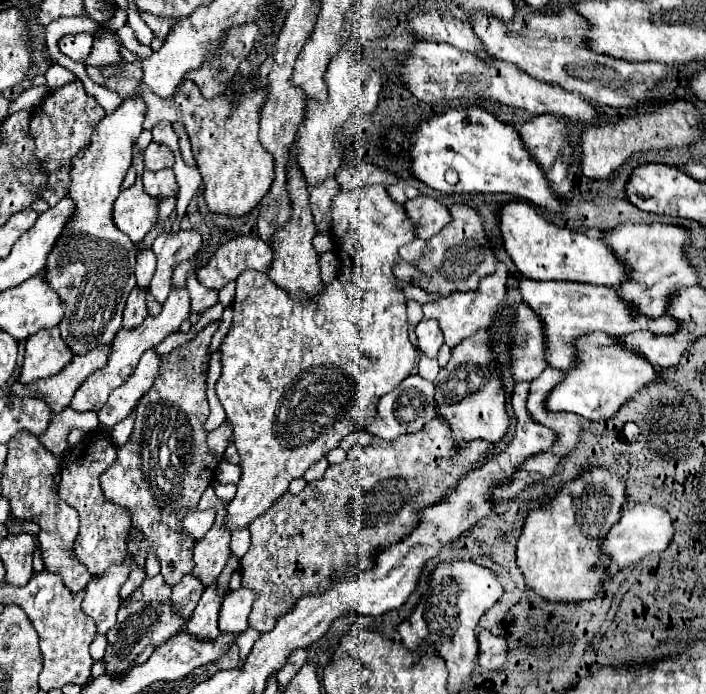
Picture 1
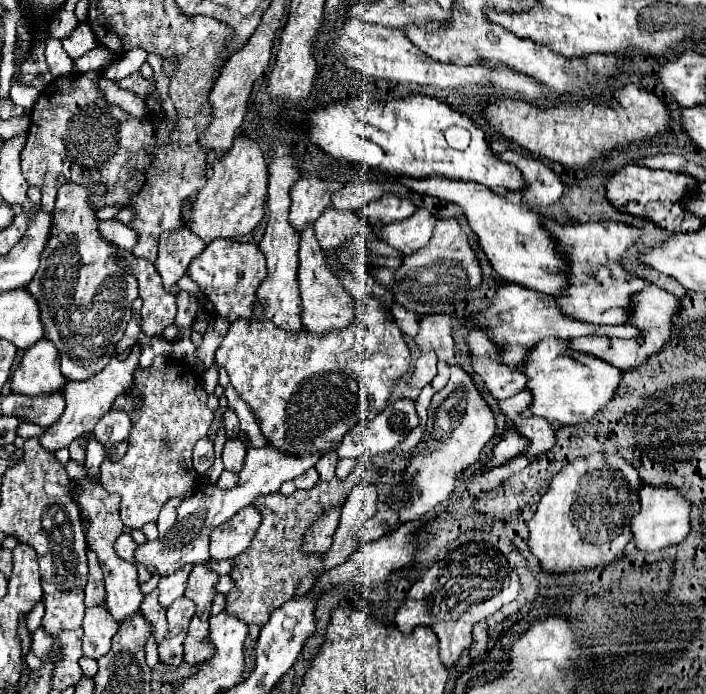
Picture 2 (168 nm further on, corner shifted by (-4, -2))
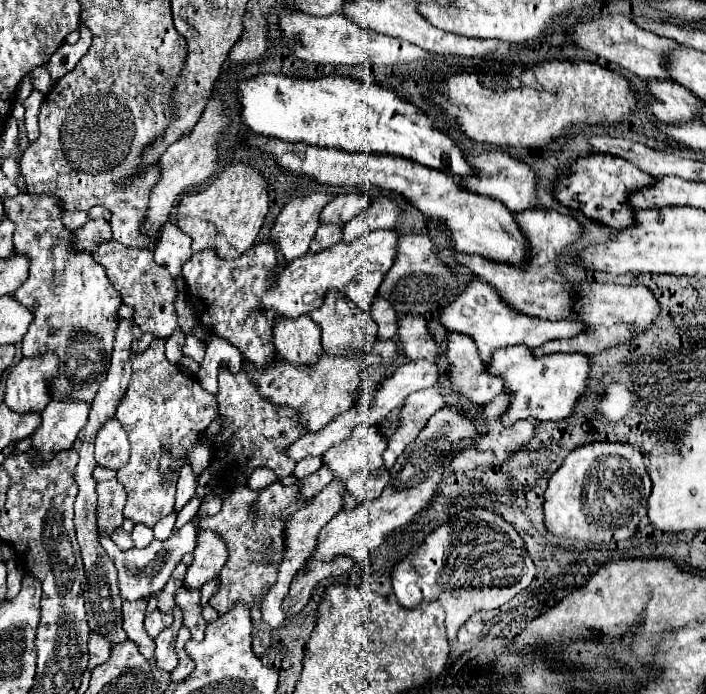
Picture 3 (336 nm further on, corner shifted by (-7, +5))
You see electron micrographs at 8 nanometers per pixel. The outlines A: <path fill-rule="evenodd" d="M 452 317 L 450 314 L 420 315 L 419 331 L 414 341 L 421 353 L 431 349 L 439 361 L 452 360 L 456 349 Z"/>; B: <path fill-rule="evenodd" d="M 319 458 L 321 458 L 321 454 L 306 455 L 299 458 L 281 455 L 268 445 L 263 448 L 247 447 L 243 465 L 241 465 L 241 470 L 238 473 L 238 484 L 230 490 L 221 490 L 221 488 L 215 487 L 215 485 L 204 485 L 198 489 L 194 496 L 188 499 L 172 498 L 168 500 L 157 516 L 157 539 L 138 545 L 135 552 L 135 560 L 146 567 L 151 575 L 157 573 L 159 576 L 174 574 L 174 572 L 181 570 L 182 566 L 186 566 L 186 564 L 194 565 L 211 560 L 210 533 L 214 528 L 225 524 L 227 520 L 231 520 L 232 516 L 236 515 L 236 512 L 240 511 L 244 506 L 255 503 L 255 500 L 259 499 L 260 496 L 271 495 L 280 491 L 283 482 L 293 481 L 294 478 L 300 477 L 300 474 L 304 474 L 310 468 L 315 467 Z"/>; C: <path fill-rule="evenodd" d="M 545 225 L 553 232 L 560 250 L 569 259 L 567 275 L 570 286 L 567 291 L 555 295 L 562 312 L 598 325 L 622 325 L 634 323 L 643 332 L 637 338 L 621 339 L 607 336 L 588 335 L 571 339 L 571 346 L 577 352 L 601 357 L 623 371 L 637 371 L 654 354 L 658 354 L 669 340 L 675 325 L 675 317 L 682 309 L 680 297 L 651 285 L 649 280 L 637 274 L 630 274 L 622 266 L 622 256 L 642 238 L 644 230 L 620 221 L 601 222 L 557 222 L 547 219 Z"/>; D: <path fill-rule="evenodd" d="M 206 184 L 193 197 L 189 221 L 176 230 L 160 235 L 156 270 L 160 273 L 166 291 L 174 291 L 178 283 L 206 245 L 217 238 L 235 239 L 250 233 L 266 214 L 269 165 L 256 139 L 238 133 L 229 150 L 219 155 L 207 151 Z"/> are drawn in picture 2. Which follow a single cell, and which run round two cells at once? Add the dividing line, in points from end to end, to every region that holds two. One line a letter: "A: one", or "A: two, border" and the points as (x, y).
A: one
B: two, border (182, 500), (176, 507), (176, 519), (171, 528), (162, 539), (157, 539)
C: two, border (651, 285), (647, 285), (631, 299), (631, 322)
D: two, border (186, 224), (196, 234), (206, 244)

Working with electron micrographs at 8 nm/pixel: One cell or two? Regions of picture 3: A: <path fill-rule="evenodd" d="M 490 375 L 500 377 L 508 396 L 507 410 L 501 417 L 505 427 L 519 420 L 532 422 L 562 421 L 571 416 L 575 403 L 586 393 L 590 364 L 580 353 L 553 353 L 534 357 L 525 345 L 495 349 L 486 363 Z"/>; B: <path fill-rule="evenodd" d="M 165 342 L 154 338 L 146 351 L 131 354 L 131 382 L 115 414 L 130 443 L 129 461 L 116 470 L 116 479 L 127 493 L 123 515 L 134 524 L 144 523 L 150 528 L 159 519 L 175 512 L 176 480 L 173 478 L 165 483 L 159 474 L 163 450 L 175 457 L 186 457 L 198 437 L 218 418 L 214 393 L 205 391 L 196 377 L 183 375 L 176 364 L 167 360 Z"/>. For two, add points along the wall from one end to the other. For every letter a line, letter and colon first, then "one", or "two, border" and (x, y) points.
A: one
B: one

